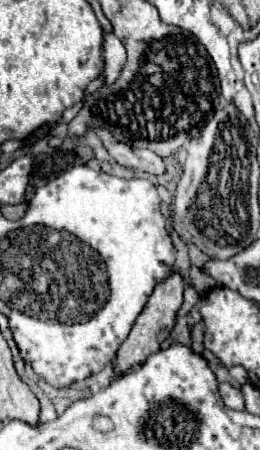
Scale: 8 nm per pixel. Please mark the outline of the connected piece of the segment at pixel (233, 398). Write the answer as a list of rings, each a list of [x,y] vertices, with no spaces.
[[[222,383],[220,385],[220,397],[222,397],[226,407],[230,407],[234,411],[244,411],[244,397],[242,397],[240,389],[236,389],[228,383]]]

